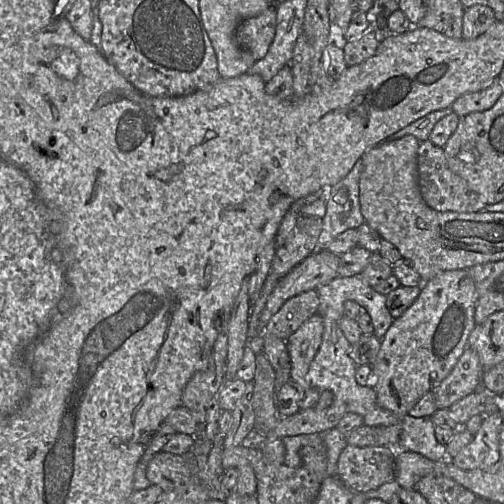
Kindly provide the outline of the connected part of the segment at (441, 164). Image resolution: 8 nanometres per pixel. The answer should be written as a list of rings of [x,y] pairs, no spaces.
[[[429,139],[420,142],[417,165],[420,193],[430,208],[440,212],[456,213],[483,211],[486,204],[463,178],[450,170],[442,147],[435,146]]]

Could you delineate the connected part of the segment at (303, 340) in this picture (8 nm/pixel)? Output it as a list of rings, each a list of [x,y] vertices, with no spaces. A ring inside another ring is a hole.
[[[316,313],[286,340],[291,364],[290,380],[301,391],[310,387],[305,377],[321,345],[323,330],[323,319]]]

